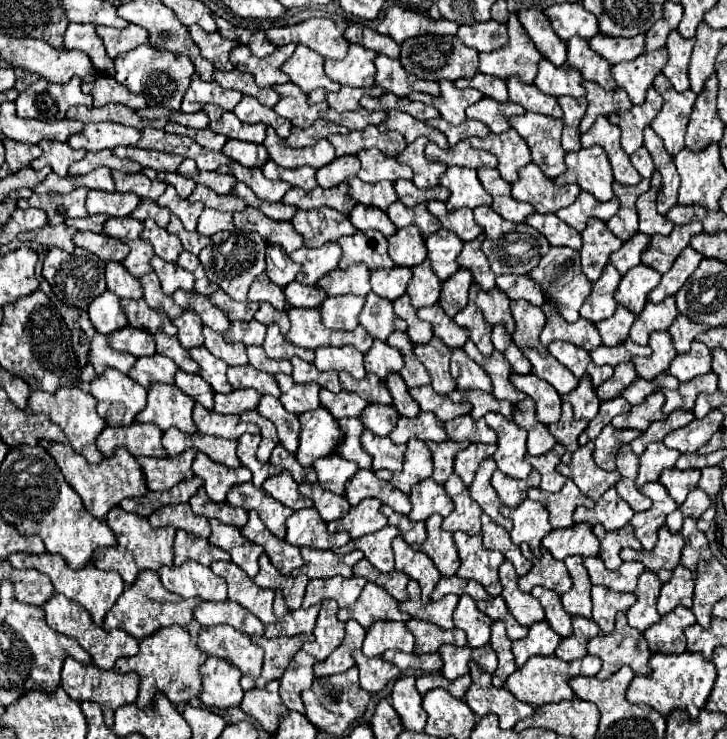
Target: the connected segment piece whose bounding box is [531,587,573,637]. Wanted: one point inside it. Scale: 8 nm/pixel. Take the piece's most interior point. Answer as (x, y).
(560, 621)

